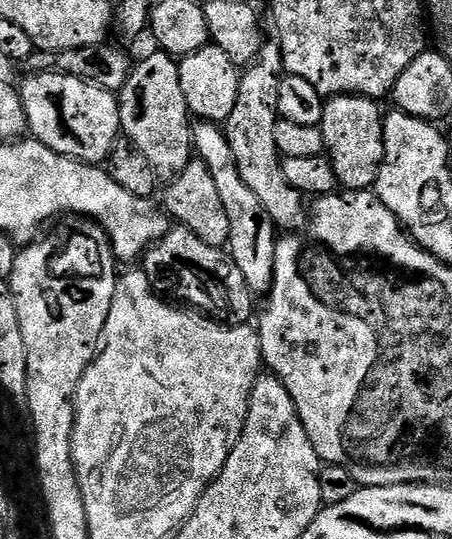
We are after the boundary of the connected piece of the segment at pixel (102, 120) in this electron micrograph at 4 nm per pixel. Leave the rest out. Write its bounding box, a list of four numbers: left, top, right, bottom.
[19,72,121,163]

